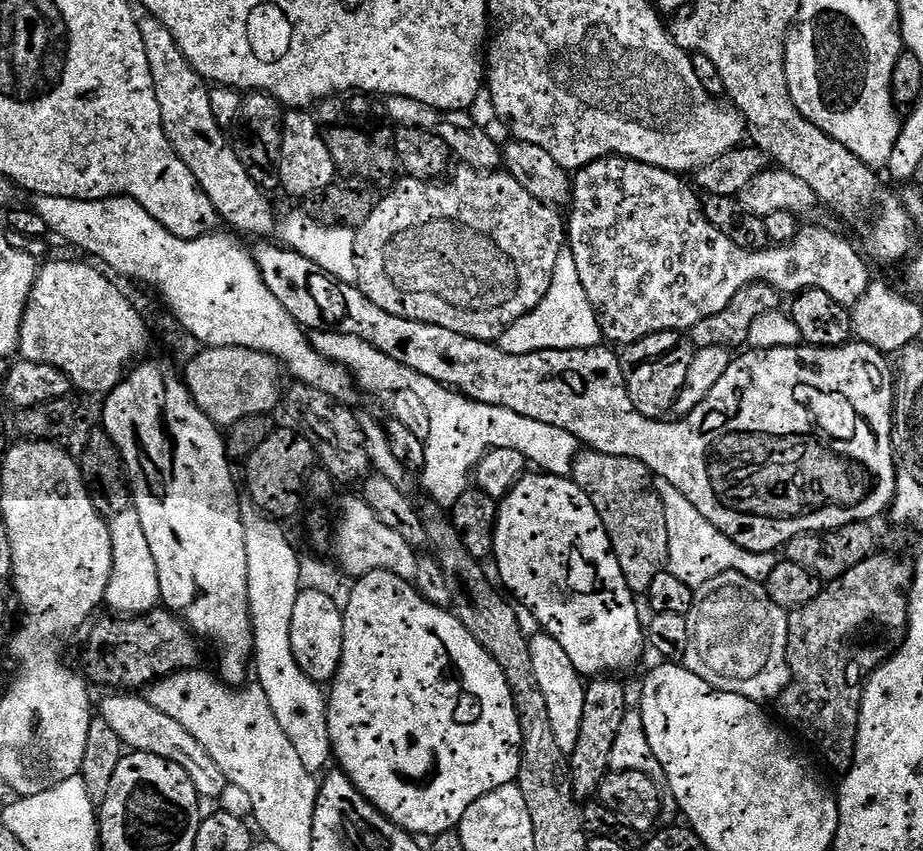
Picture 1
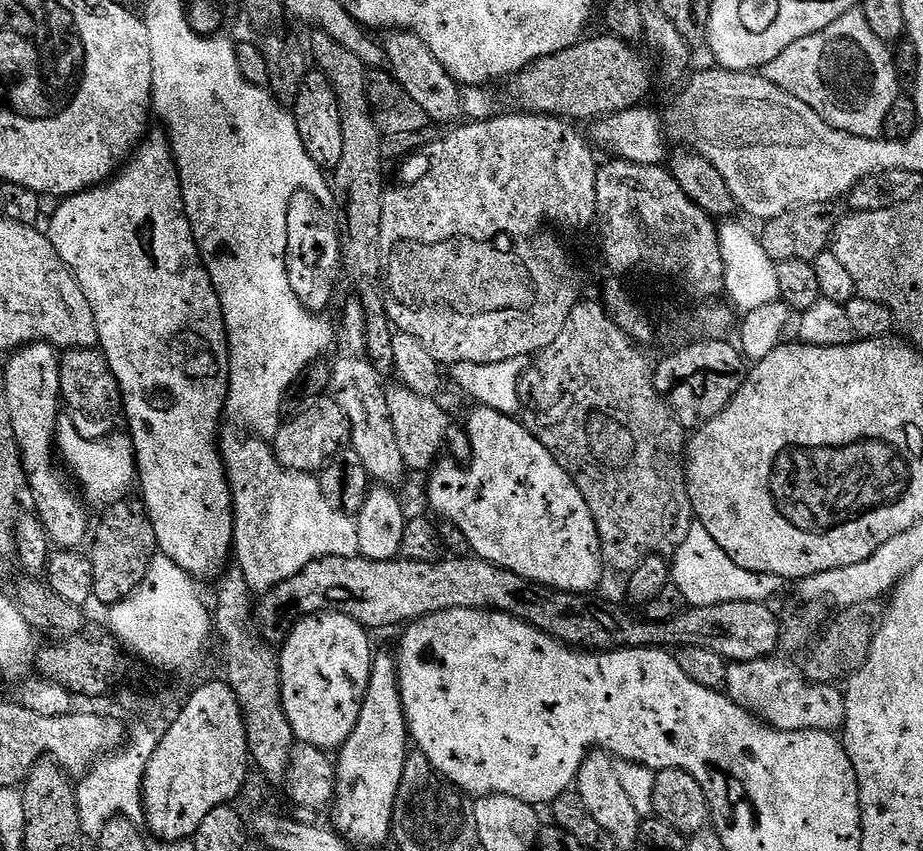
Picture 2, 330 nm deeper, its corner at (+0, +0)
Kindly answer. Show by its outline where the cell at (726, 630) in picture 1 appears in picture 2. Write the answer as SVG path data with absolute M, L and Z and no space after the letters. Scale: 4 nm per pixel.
M765 658L762 660L751 660L750 662L729 663L728 682L726 695L740 708L751 712L757 720L764 721L770 728L797 732L798 730L822 730L823 732L835 733L843 729L846 718L846 706L844 705L844 692L839 687L830 684L814 684L807 680L803 671L784 660L777 658Z

